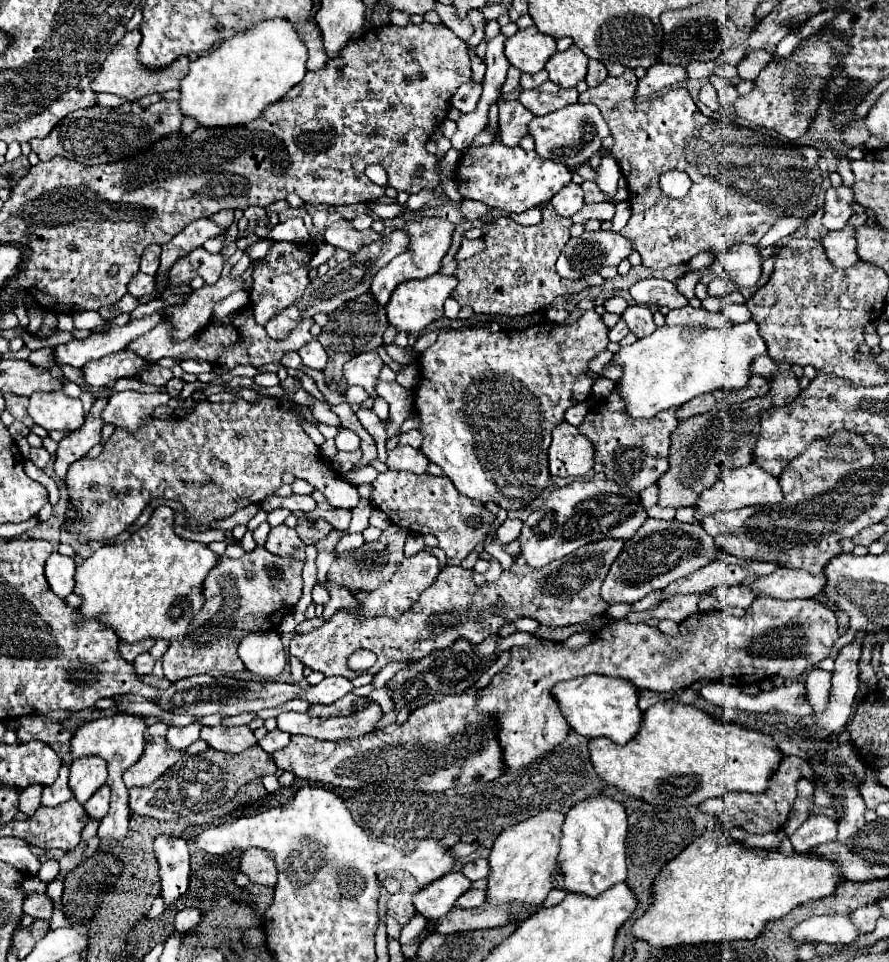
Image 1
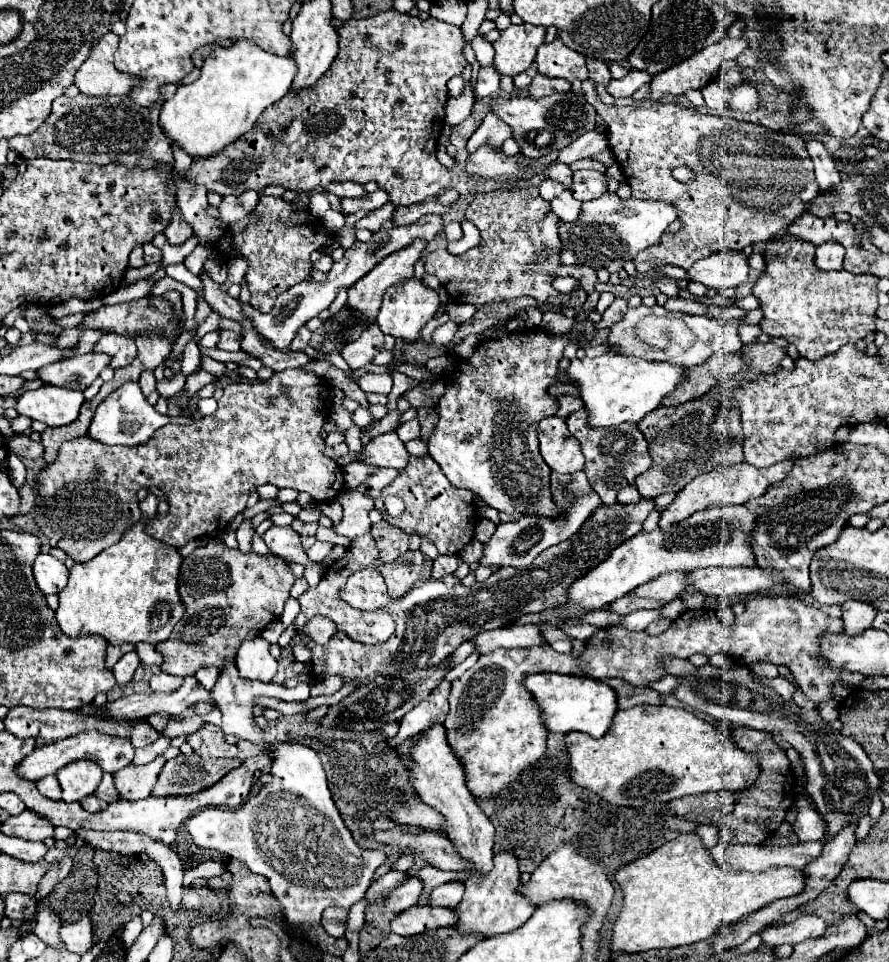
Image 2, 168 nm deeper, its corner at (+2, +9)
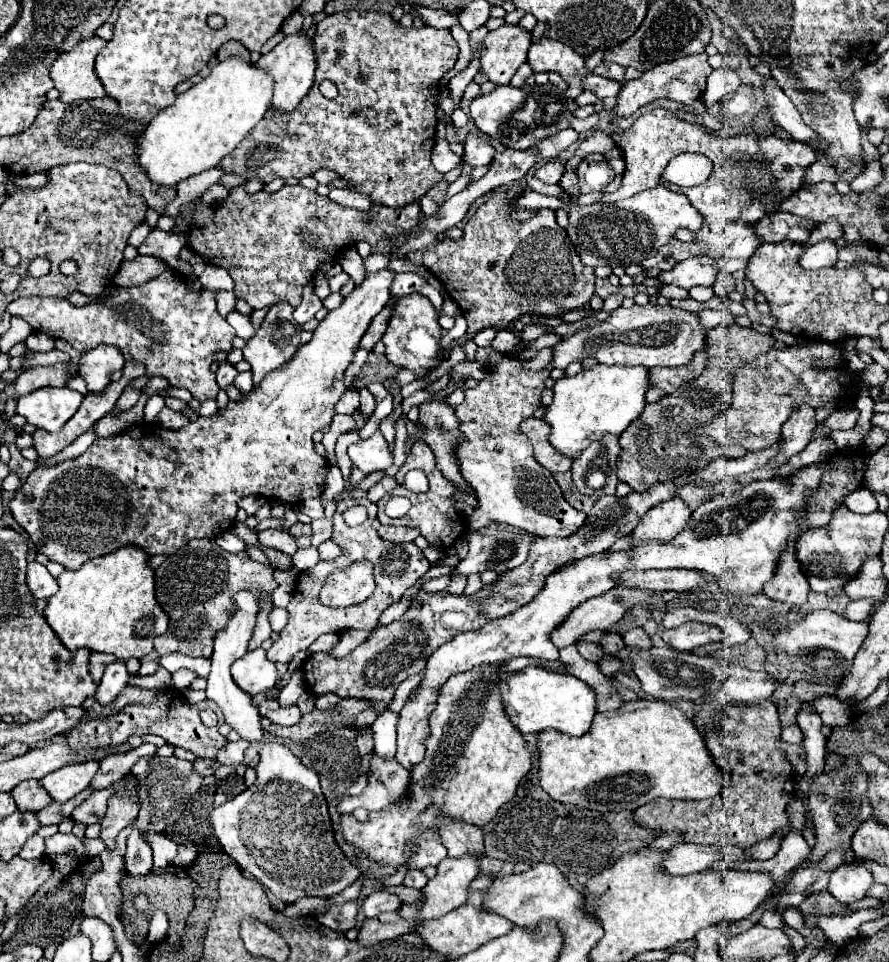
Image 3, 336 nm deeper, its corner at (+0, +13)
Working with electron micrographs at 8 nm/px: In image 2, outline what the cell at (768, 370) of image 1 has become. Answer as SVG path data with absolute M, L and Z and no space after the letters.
M742 324L742 326L738 326L738 336L740 336L740 340L742 340L744 344L756 342L760 334L762 334L760 326L748 326L748 324Z

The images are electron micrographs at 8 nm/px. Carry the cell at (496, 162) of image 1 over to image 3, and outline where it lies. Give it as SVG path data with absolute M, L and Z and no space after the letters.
M574 170L564 172L564 176L560 178L560 186L562 186L568 194L572 194L574 198L580 194L580 192L578 192L578 178L576 178L576 172L574 172Z

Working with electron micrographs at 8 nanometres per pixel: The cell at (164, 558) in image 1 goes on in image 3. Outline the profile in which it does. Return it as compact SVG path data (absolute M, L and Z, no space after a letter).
M124 544L78 570L64 570L58 576L60 590L50 596L44 616L66 648L110 652L118 660L144 658L154 650L152 642L168 630L170 616L156 600L156 570L148 560L150 554L142 548Z

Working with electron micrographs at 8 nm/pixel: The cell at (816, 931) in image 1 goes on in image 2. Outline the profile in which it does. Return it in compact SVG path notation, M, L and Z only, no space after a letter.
M804 914L796 918L790 924L780 924L780 926L768 926L760 936L762 944L766 946L780 946L780 944L790 944L796 946L808 938L818 938L826 930L826 922L816 916L816 914Z

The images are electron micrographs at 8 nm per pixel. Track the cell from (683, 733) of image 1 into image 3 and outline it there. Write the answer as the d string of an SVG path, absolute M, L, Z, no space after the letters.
M636 700L624 702L618 710L598 712L586 736L574 738L560 730L544 730L538 738L540 752L540 784L554 798L564 804L576 804L598 812L636 810L654 798L702 800L722 792L728 776L714 764L706 748L702 732L682 710L664 700Z

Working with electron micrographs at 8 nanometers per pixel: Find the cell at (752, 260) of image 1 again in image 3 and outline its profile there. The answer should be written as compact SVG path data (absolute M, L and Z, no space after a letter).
M692 256L684 262L678 262L672 270L662 272L658 278L664 284L676 284L680 288L694 288L694 286L712 286L718 274L716 260L710 256Z

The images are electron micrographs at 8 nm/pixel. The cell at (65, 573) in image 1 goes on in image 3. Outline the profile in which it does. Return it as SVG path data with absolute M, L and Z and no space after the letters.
M36 560L28 562L28 588L36 598L50 598L58 592L58 580L48 572L48 568Z

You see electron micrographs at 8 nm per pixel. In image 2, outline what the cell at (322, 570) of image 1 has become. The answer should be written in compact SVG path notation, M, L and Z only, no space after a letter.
M342 488L340 496L336 500L344 508L342 522L338 526L334 526L336 534L348 536L348 538L356 538L360 534L366 534L370 530L368 512L374 508L374 500L354 488Z

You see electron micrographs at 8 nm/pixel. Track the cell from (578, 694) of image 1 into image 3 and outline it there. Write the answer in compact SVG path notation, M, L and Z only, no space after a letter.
M526 666L520 672L504 674L500 692L510 720L514 720L514 726L518 726L518 730L524 734L556 728L570 736L584 736L590 732L592 720L596 716L596 692L572 674L556 674L544 668Z

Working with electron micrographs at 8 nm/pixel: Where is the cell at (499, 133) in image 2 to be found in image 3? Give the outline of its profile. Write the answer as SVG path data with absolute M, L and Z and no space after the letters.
M472 126L472 130L468 132L466 136L466 142L464 142L464 156L462 160L470 166L484 166L484 164L490 164L492 158L494 158L494 152L496 148L484 138L486 134L482 134L480 128Z

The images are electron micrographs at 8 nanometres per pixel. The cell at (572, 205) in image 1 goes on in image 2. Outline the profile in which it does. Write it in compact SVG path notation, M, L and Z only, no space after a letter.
M544 178L544 180L540 182L538 190L540 190L540 196L542 196L544 200L552 200L552 198L556 198L558 194L562 194L566 188L564 188L560 182L552 180L552 178Z

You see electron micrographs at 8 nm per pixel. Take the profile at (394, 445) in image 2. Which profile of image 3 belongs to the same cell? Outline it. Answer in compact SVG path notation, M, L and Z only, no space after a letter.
M380 430L372 438L352 444L348 448L348 456L354 462L354 466L360 468L366 476L378 470L388 470L394 464L394 456Z

